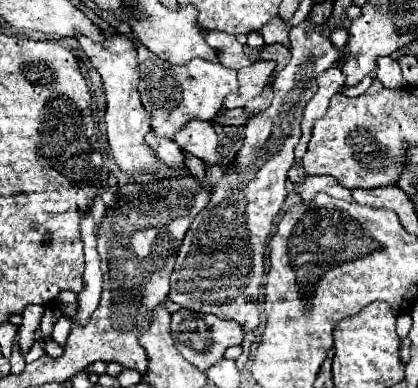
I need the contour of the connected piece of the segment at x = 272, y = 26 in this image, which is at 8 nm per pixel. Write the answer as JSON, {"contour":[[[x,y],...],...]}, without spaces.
{"contour":[[[276,16],[276,18],[272,18],[260,32],[262,32],[266,44],[284,44],[284,46],[290,48],[288,32],[290,32],[290,28],[294,28],[296,24],[298,24],[298,18],[294,18],[294,16],[292,16],[288,22],[282,20],[280,16]]]}

